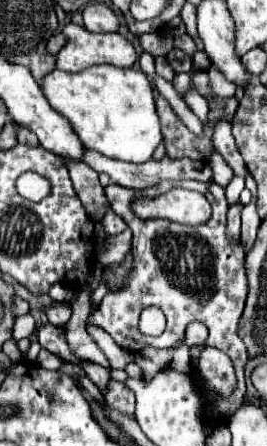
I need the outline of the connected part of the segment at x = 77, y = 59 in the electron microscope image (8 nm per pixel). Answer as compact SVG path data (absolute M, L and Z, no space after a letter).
M76 23L64 25L62 33L68 37L68 41L64 49L60 49L60 53L56 55L56 69L60 71L76 73L98 63L110 63L116 67L132 67L132 63L136 61L136 51L132 43L126 41L120 33L92 33L88 29L82 29L82 25L76 25Z

